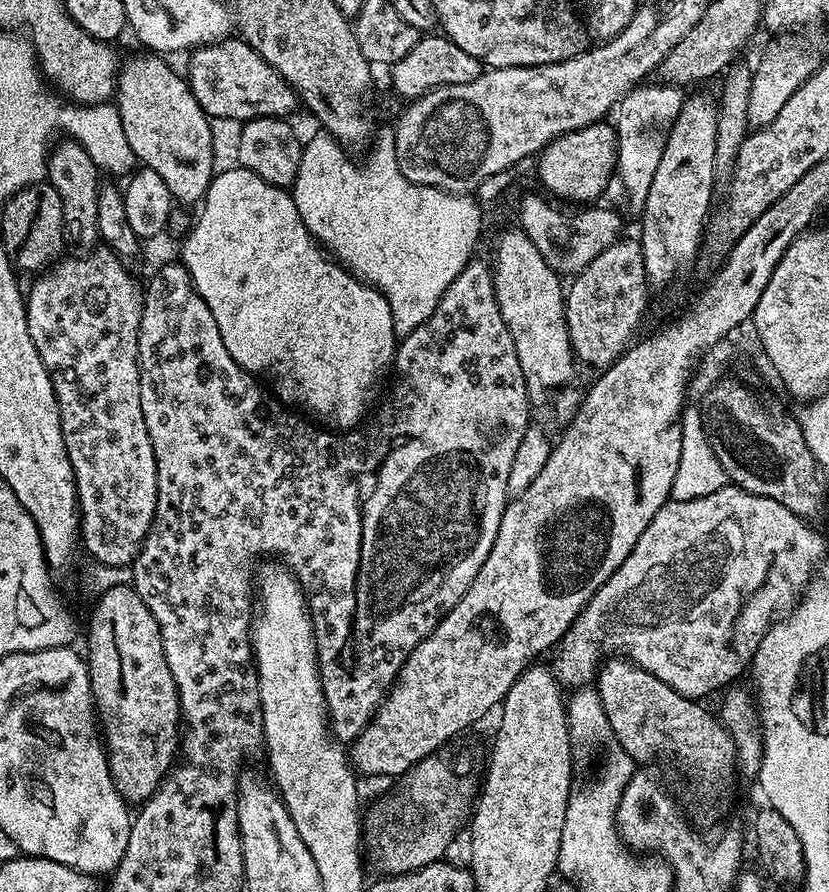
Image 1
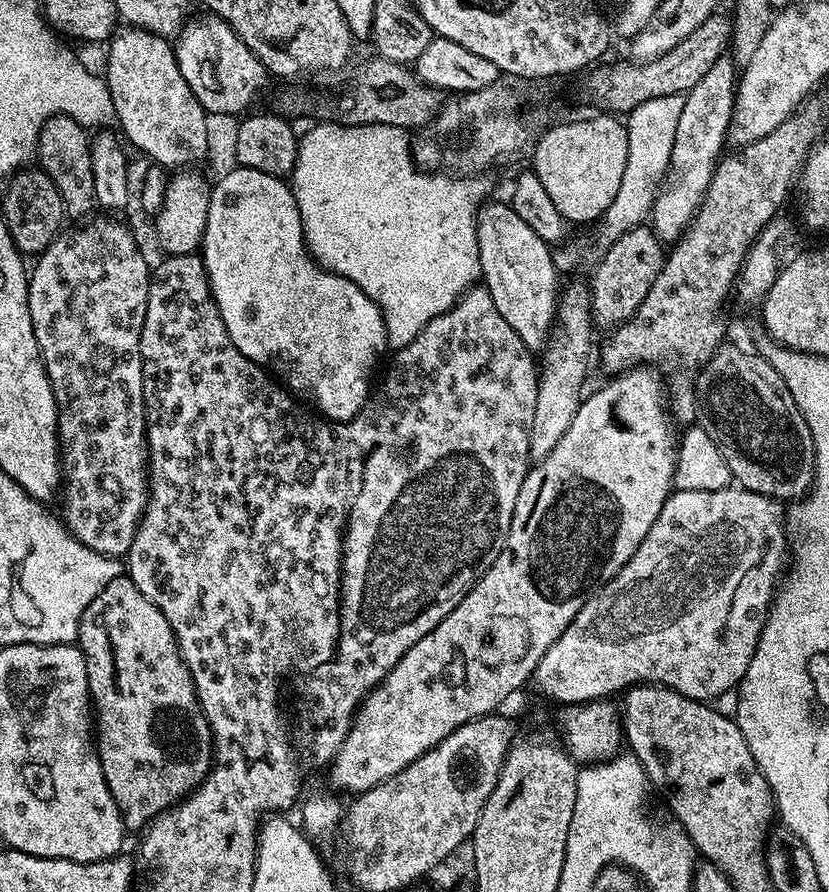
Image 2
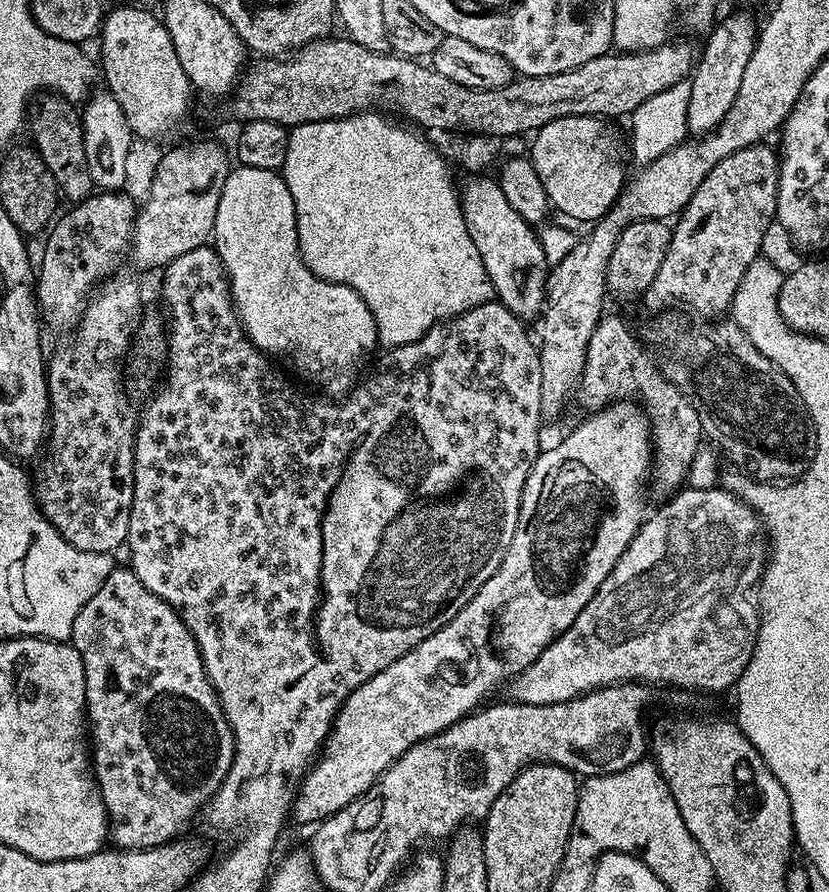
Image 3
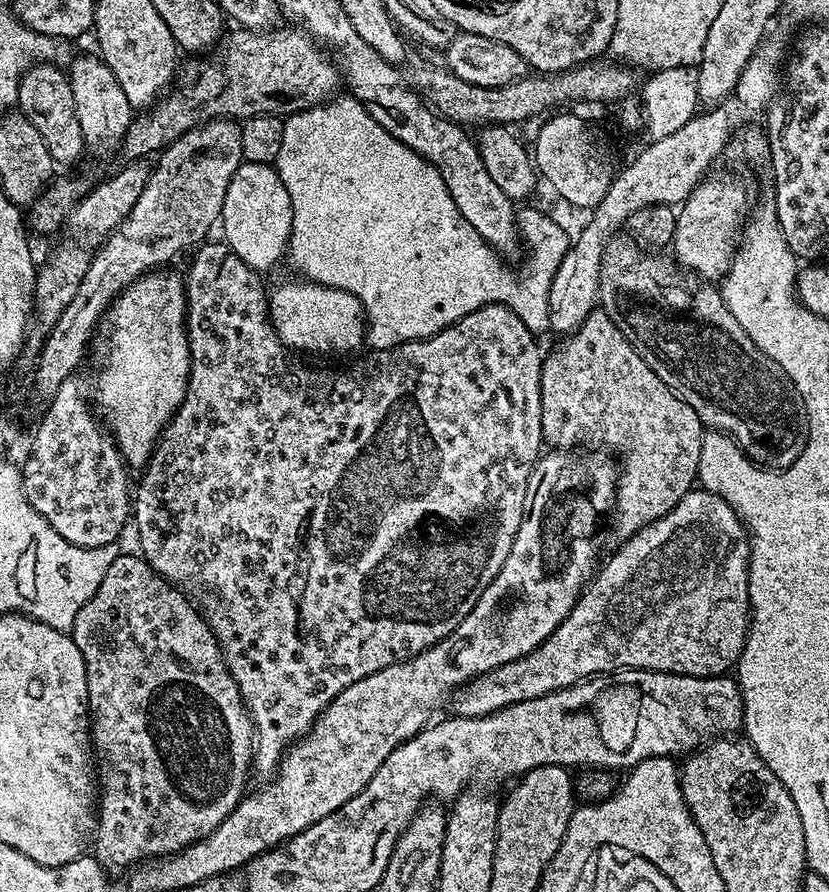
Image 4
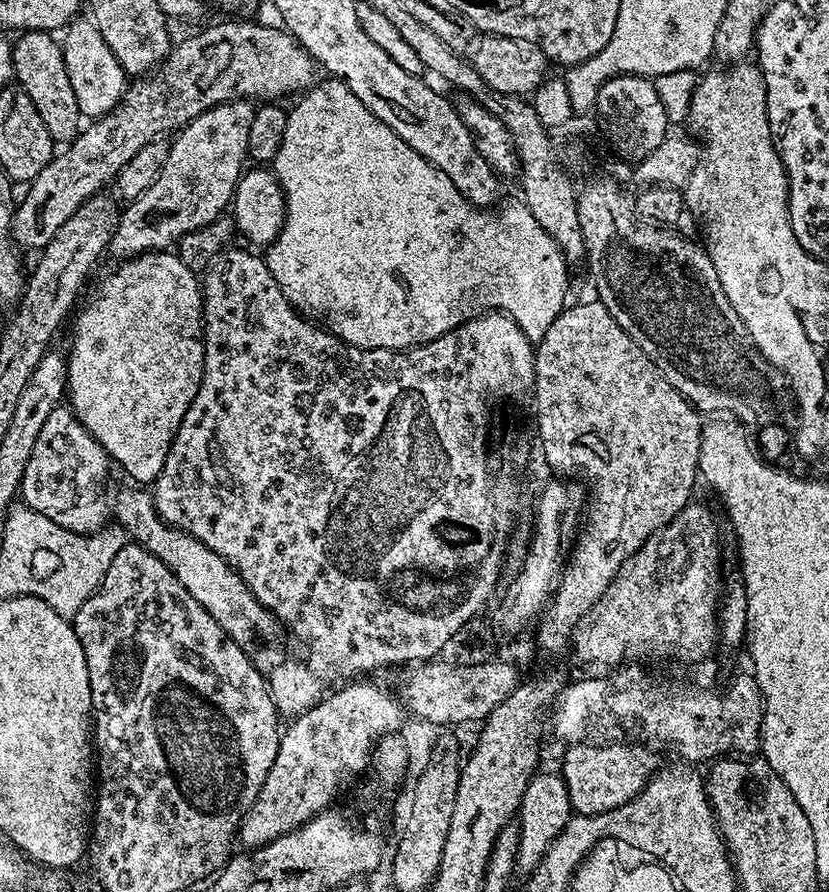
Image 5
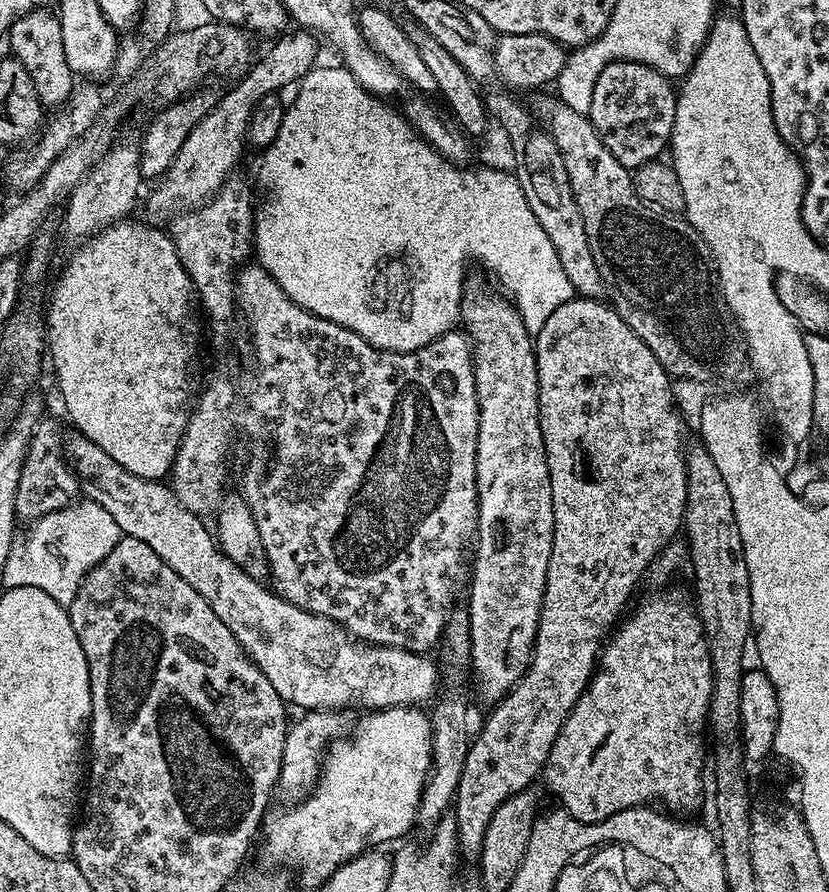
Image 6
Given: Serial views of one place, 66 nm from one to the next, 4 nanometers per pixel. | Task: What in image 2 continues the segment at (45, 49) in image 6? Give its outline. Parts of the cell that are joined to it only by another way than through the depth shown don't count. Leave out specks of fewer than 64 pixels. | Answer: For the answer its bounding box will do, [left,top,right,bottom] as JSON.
[36,116,97,222]

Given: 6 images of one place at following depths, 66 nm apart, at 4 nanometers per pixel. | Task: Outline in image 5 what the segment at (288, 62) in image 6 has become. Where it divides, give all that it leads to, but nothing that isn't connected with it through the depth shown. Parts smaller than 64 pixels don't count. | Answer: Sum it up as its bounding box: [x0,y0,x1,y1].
[108,99,256,258]

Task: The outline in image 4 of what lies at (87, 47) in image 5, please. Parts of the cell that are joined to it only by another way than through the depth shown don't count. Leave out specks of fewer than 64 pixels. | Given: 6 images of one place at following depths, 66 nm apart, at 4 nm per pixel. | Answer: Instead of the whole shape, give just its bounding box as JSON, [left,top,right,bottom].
[67,55,134,156]

